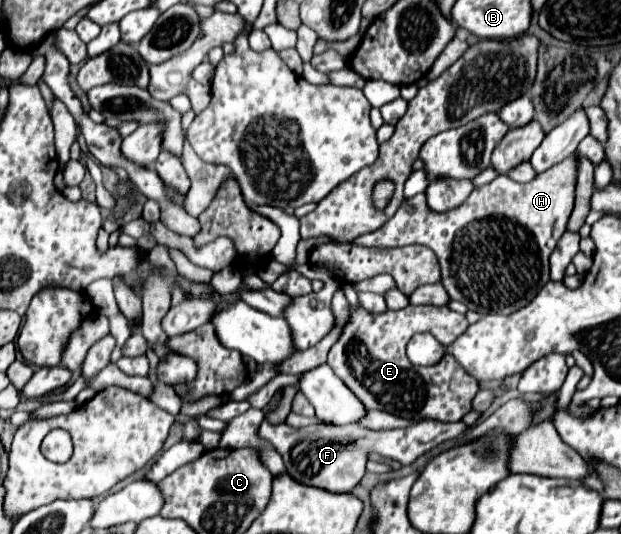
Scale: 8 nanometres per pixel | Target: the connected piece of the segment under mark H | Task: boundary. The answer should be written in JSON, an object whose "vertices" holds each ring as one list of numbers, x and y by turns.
{"vertices":[[576,154,550,170,538,174,534,180,520,184,508,176,498,176,486,186,474,188,472,194,456,208,446,212,430,210,426,194,406,198,398,212,378,230,366,232,352,240,358,246,394,248,398,242,420,242,434,250,442,270,442,286,452,300,460,300,468,310,480,314,512,314,534,300,538,290,550,280,548,258,556,248,558,240,566,232,570,212,574,208,574,178,576,178]]}

